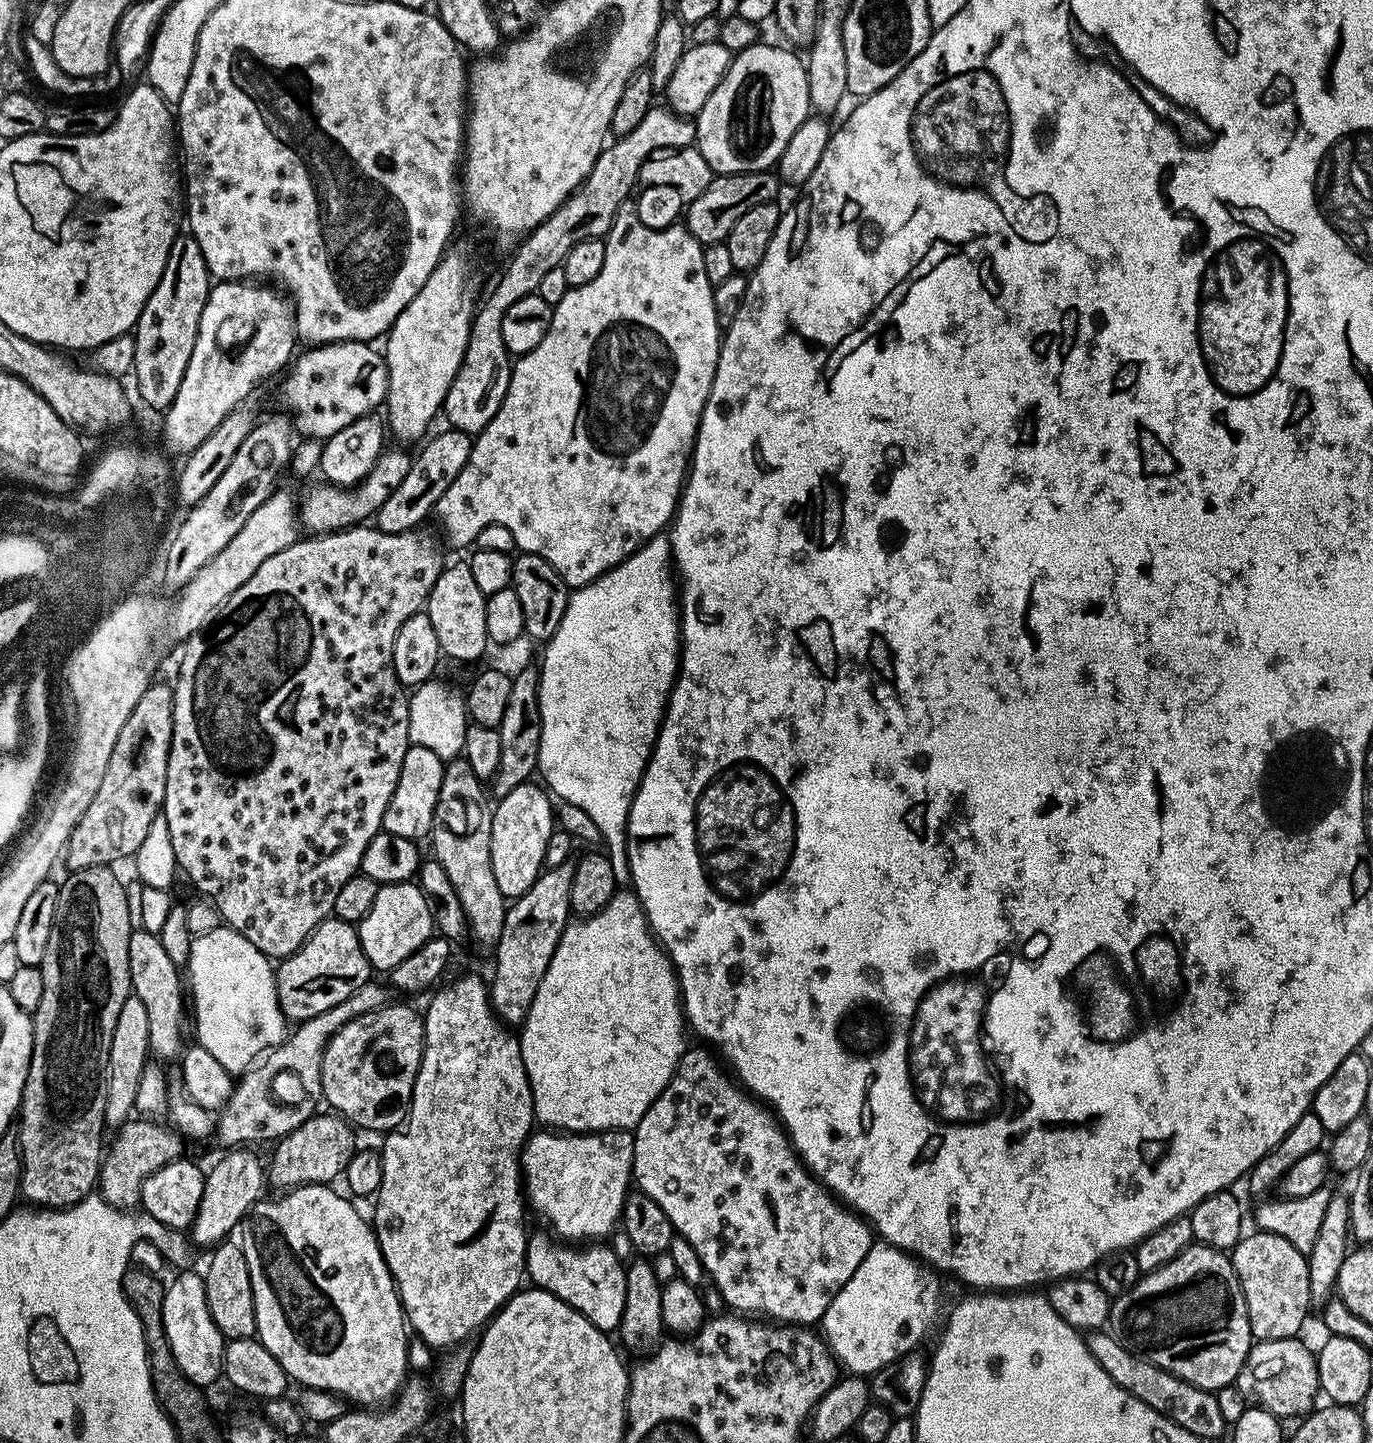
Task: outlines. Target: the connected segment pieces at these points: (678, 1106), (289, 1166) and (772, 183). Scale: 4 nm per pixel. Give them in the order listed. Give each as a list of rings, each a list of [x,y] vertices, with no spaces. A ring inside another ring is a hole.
[[[689,1047],[676,1063],[676,1072],[668,1085],[658,1094],[658,1098],[646,1110],[646,1114],[636,1123],[632,1141],[634,1142],[634,1162],[632,1163],[632,1179],[635,1187],[649,1196],[670,1218],[672,1231],[677,1237],[690,1246],[694,1246],[694,1254],[702,1262],[707,1279],[716,1283],[720,1296],[729,1304],[736,1314],[747,1314],[752,1318],[763,1318],[768,1322],[779,1322],[784,1326],[816,1326],[821,1323],[838,1290],[854,1278],[854,1270],[862,1266],[862,1258],[872,1249],[874,1232],[863,1216],[852,1211],[837,1200],[807,1168],[800,1162],[800,1157],[792,1149],[792,1141],[784,1131],[779,1119],[755,1096],[749,1094],[725,1069],[721,1061],[707,1047]]]
[[[327,1115],[301,1119],[294,1131],[280,1137],[275,1145],[277,1148],[272,1156],[272,1165],[269,1163],[266,1168],[266,1180],[271,1187],[273,1184],[276,1190],[291,1190],[303,1184],[331,1185],[332,1179],[345,1171],[358,1149],[357,1133],[343,1116]]]
[[[775,171],[730,172],[713,175],[710,186],[686,209],[686,227],[696,241],[705,246],[725,243],[734,230],[734,222],[759,204],[766,204],[777,199],[776,191],[782,188],[782,181]]]

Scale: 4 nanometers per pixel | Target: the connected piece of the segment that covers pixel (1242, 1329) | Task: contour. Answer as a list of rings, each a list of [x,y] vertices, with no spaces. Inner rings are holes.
[[[1195,1242],[1182,1250],[1174,1262],[1166,1262],[1166,1266],[1158,1270],[1143,1273],[1133,1288],[1127,1288],[1121,1296],[1115,1297],[1108,1309],[1107,1327],[1120,1343],[1128,1345],[1154,1366],[1215,1393],[1235,1385],[1254,1343],[1246,1298],[1231,1259],[1221,1249]]]

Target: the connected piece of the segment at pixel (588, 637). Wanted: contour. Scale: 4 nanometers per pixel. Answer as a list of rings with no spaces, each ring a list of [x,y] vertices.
[[[661,534],[641,544],[638,551],[602,573],[597,580],[569,595],[562,626],[558,626],[552,639],[543,645],[544,661],[538,664],[539,775],[544,775],[543,783],[557,801],[565,800],[585,812],[589,822],[604,835],[608,843],[606,855],[620,886],[632,882],[626,839],[628,815],[652,747],[656,745],[668,696],[676,685],[681,647],[678,580],[674,575],[672,545],[667,535]]]

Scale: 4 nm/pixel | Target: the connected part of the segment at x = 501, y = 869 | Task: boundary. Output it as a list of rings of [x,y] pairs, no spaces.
[[[536,782],[520,784],[514,790],[510,790],[510,794],[499,797],[492,813],[490,862],[494,866],[498,890],[502,890],[505,898],[526,894],[526,890],[534,886],[534,882],[545,867],[547,844],[554,831],[552,824],[554,800],[539,783],[537,784]]]

